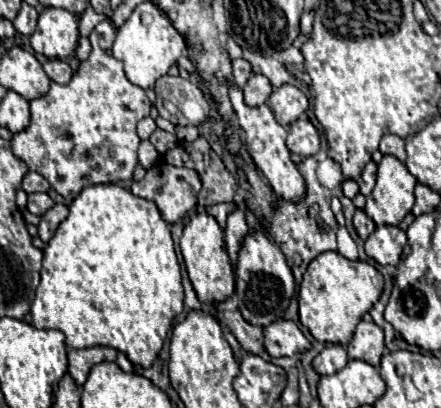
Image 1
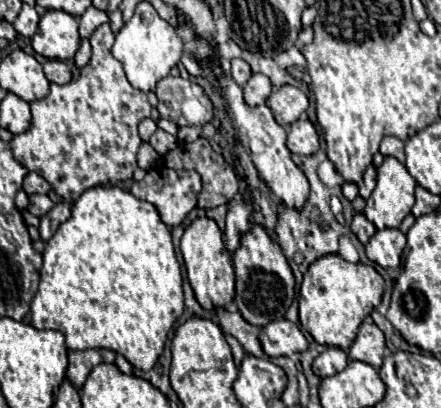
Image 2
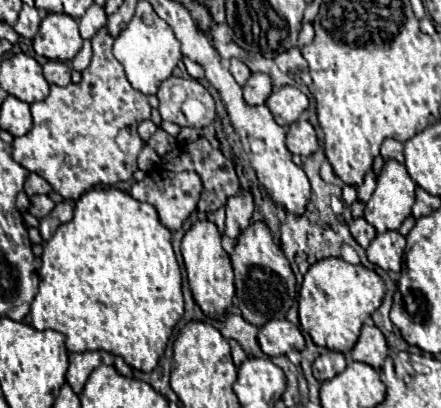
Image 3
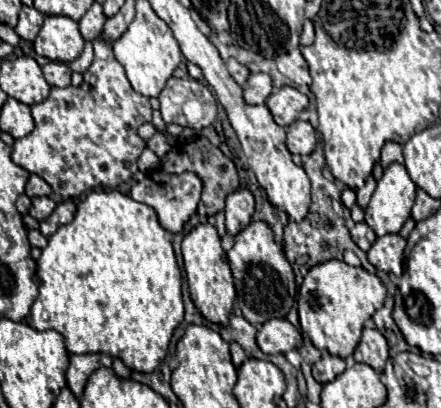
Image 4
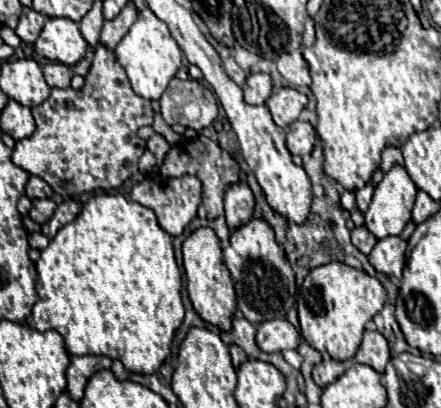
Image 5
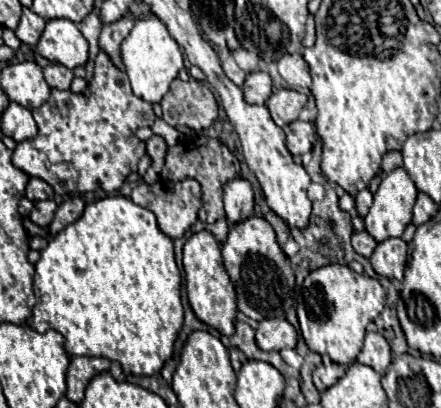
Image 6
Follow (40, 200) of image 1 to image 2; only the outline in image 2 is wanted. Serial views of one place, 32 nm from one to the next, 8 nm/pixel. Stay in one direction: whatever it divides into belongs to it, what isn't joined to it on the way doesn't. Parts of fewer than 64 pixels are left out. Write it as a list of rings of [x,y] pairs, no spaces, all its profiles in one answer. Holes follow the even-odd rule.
[[[32,194],[30,196],[30,206],[28,206],[28,210],[34,214],[34,216],[44,216],[50,208],[54,206],[54,202],[46,196],[46,194]]]

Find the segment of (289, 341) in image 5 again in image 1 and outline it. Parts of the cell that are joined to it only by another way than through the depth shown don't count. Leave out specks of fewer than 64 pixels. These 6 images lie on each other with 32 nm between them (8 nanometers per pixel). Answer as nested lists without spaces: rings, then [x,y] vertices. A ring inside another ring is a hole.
[[[278,320],[264,330],[264,346],[270,356],[278,358],[278,356],[294,356],[298,352],[304,352],[312,344],[294,322]]]

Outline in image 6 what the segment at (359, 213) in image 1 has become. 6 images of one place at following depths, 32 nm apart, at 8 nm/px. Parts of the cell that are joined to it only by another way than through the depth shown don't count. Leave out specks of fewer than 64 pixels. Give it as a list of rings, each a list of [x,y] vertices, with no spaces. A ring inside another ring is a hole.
[[[362,230],[362,232],[354,232],[354,234],[352,234],[352,246],[354,246],[354,250],[356,250],[358,254],[370,258],[370,254],[372,254],[374,248],[376,248],[376,240],[374,240],[366,230]]]

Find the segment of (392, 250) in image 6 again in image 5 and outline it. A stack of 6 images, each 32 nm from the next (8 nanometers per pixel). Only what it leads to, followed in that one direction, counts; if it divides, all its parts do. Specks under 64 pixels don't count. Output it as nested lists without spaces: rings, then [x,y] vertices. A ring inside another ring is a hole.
[[[386,236],[376,242],[372,252],[368,254],[368,260],[378,272],[402,278],[406,262],[406,242],[400,236]]]

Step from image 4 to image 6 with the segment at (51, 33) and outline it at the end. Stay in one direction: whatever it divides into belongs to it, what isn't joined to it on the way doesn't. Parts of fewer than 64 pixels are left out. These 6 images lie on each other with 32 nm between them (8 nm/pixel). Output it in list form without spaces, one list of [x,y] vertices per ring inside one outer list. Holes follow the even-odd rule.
[[[54,18],[46,22],[46,28],[36,44],[40,56],[50,62],[58,62],[66,68],[76,68],[88,60],[88,42],[78,26],[66,18]]]

